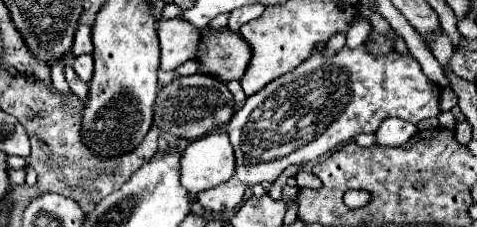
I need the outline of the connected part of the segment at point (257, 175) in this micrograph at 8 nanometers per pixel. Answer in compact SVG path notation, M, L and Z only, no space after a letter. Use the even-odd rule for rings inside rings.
M319 45L303 65L247 97L245 105L235 113L227 133L235 149L237 169L229 181L197 195L197 201L205 209L219 211L225 203L233 201L233 195L235 207L241 205L253 181L275 181L291 165L315 161L325 151L359 133L375 133L387 117L419 123L421 119L439 115L441 89L421 71L411 53L371 57L361 45L357 49L343 47L337 55L323 57L323 47Z

